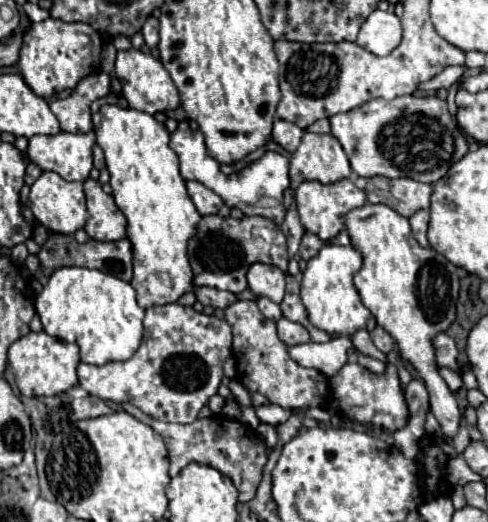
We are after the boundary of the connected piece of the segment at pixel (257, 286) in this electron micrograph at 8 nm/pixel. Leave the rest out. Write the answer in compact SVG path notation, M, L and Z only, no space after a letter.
M252 263L246 273L246 279L254 295L268 297L274 303L282 301L286 283L284 283L284 271L280 271L278 267L264 265L264 263Z

